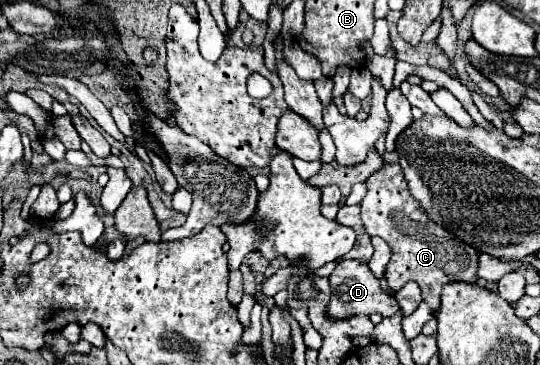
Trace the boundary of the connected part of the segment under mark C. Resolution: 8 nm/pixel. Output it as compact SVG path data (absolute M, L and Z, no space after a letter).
M383 164L381 170L367 178L367 194L361 200L361 220L369 236L381 236L391 246L391 260L385 278L393 292L401 290L409 280L417 282L423 300L437 310L441 306L441 290L447 282L477 282L477 250L461 242L445 228L437 226L417 204L407 188L407 180L399 164Z

